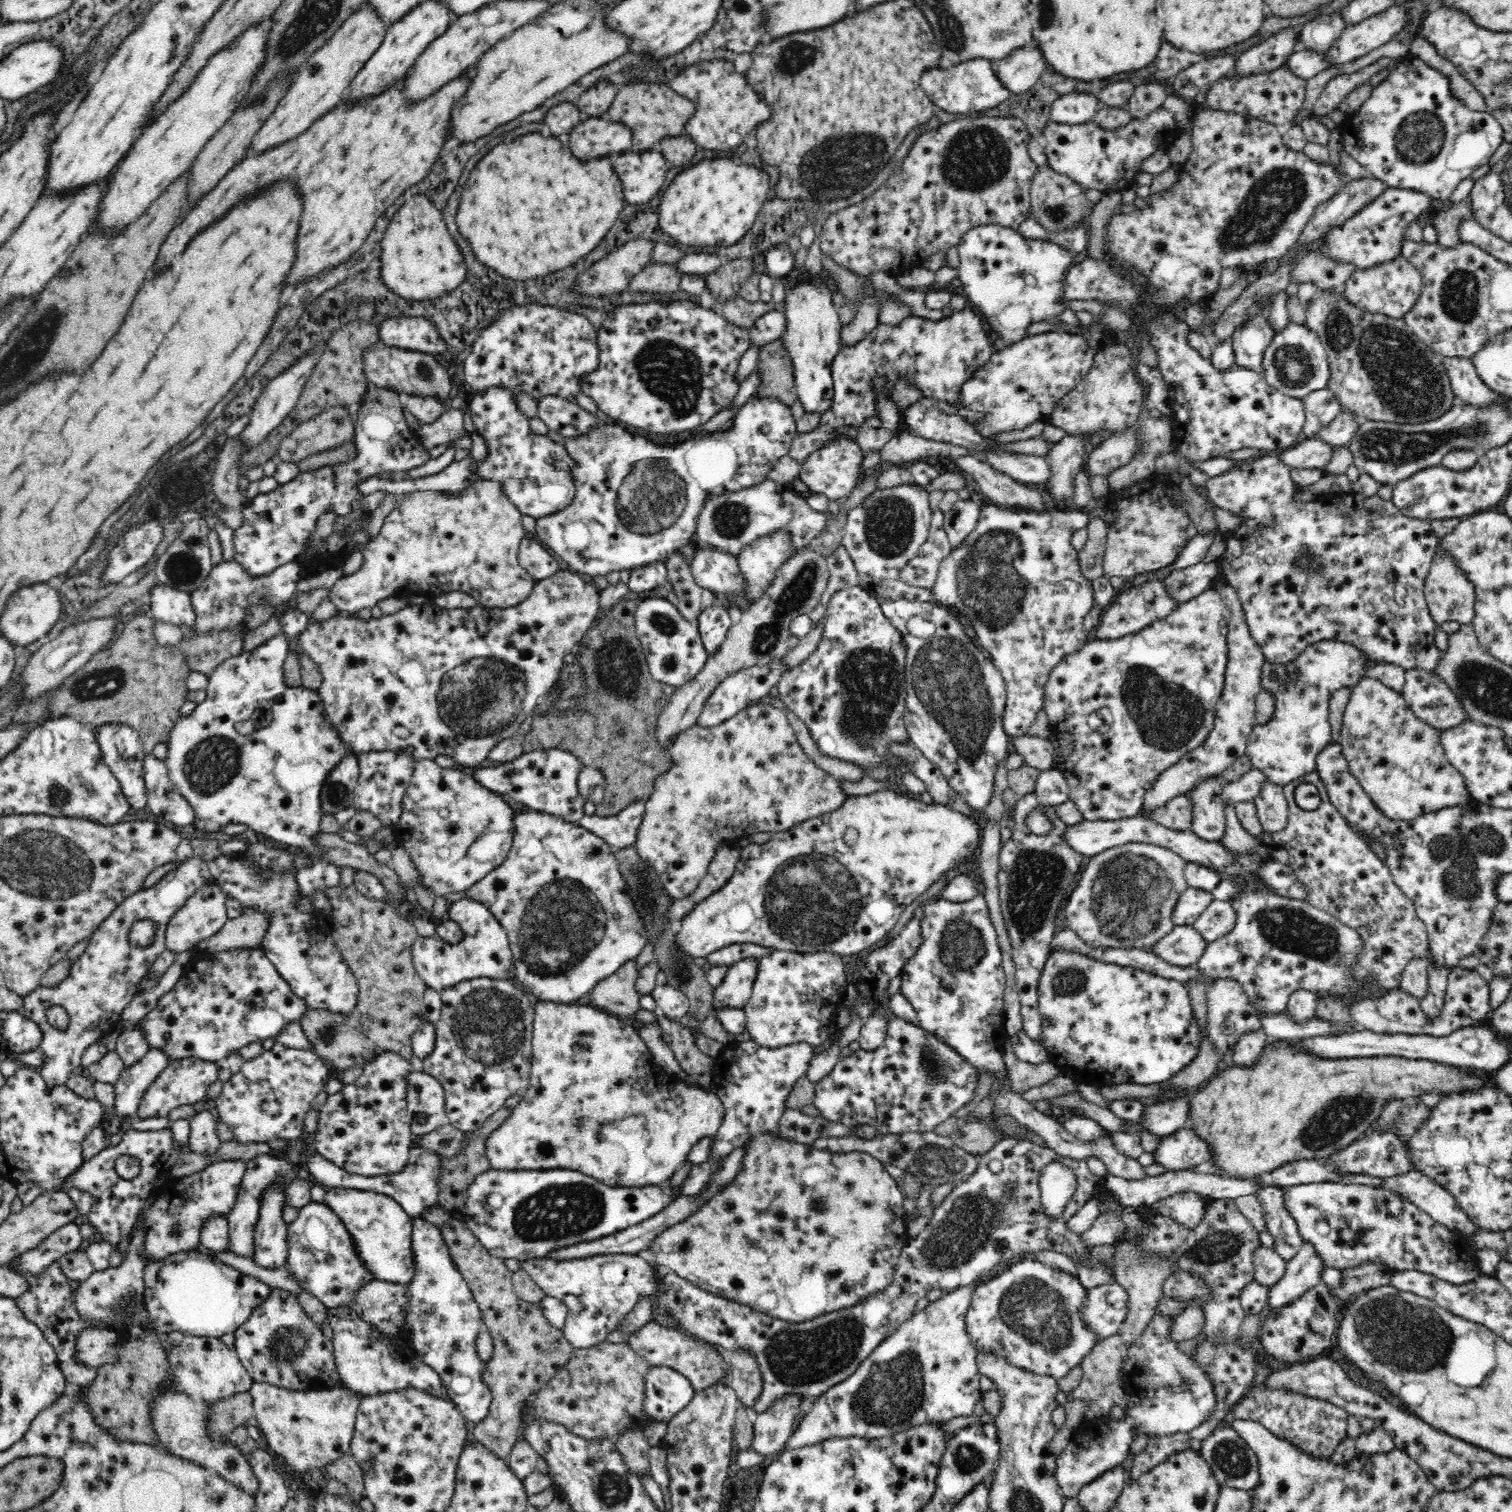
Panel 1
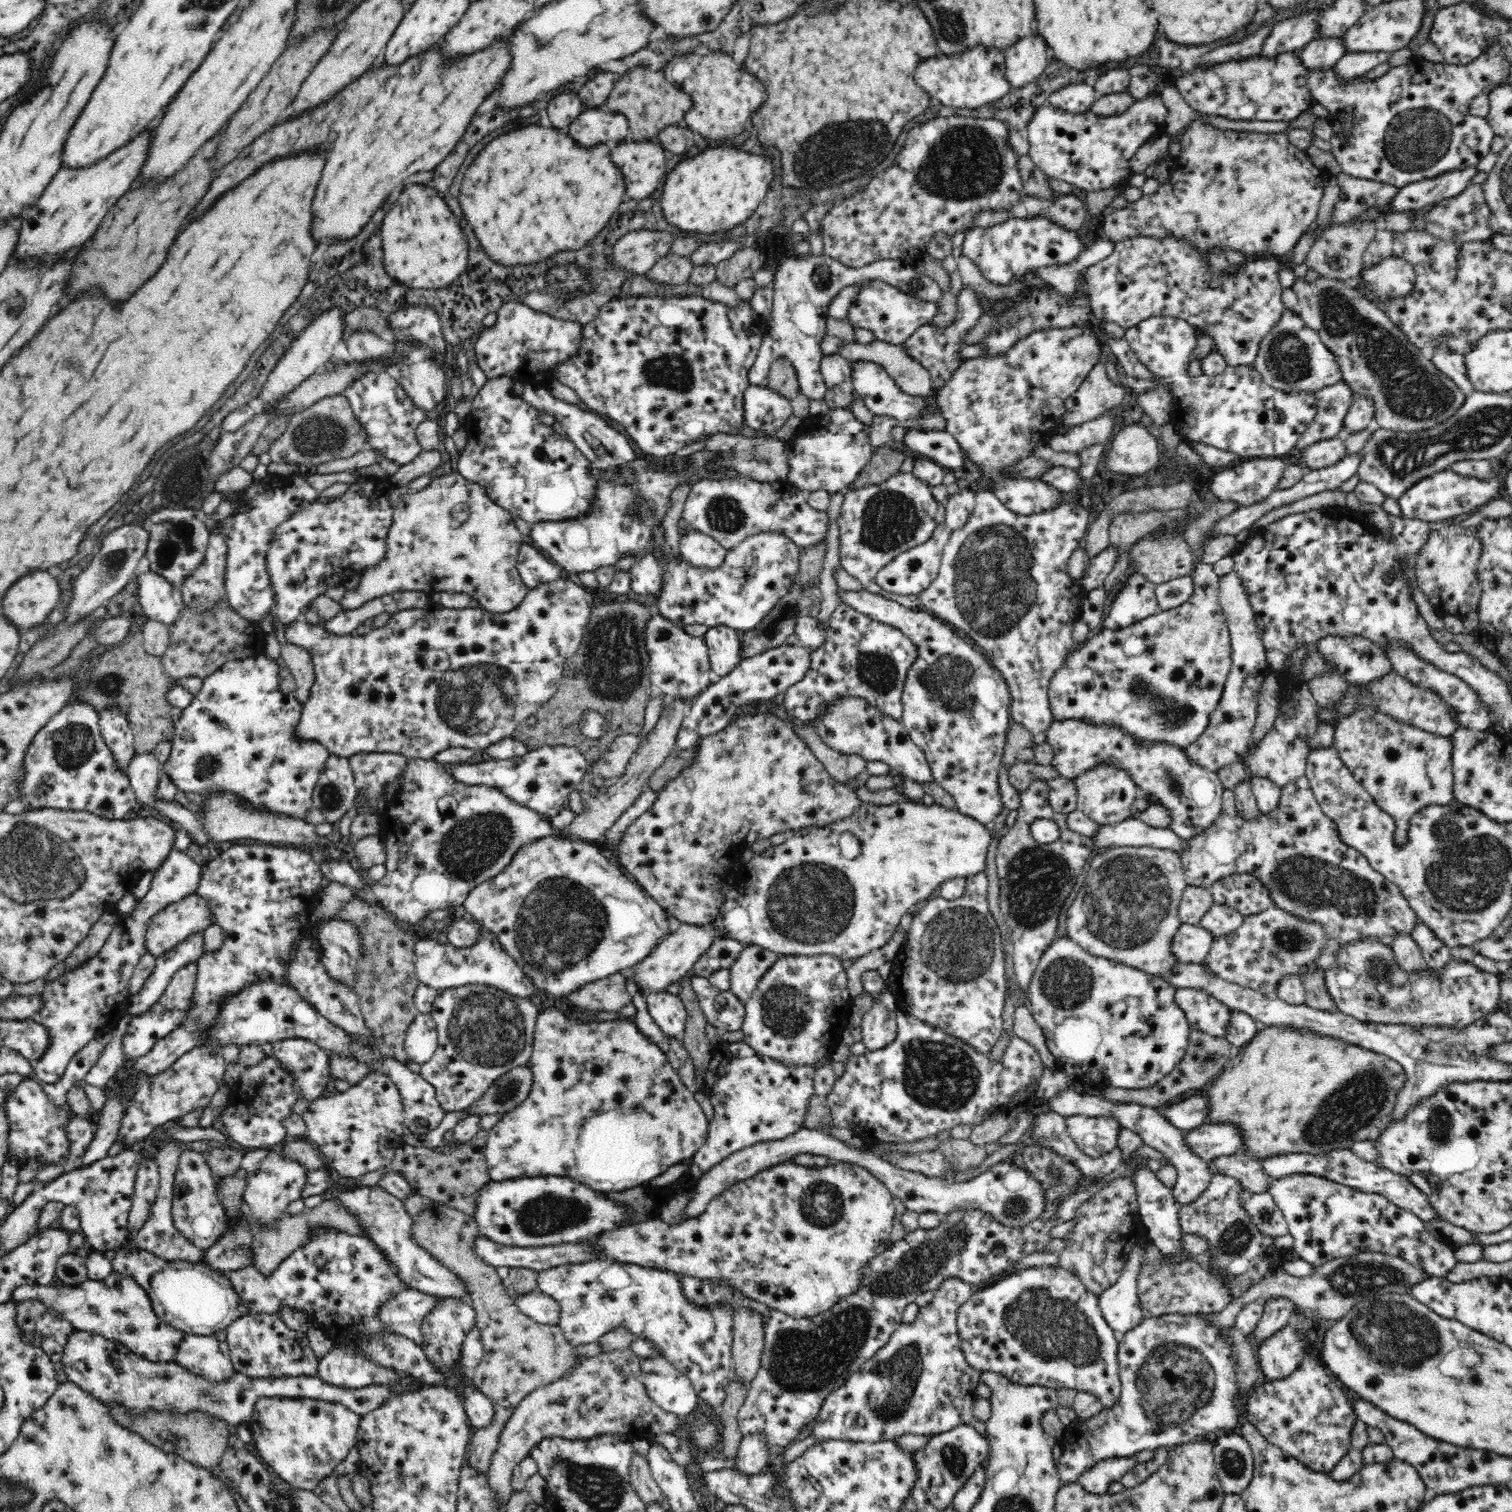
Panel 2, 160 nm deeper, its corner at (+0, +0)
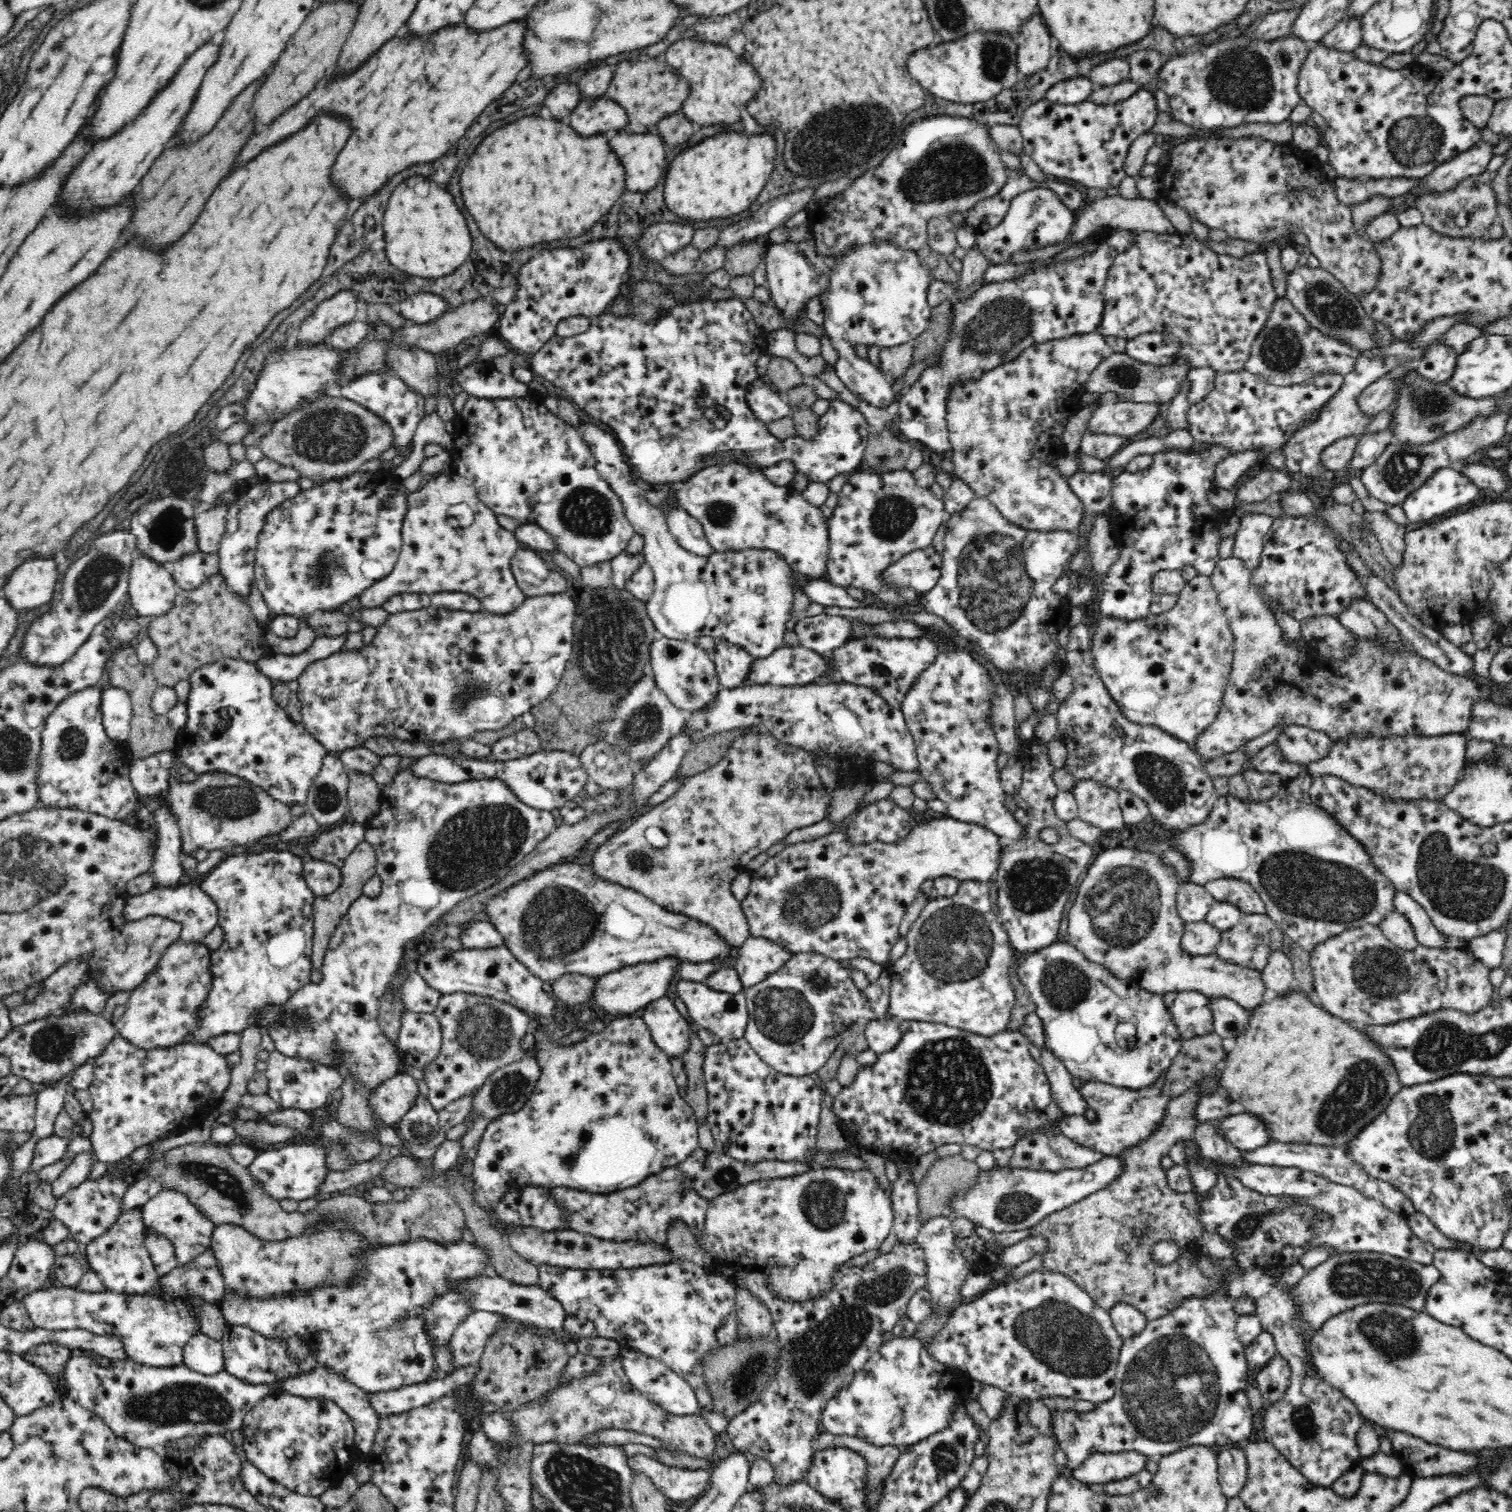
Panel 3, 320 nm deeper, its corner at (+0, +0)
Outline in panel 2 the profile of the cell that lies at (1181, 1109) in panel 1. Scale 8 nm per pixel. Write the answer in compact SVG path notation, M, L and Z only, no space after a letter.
M1193 1092L1190 1098L1174 1104L1170 1108L1164 1107L1161 1113L1176 1128L1187 1132L1198 1128L1206 1122L1210 1122L1209 1102Z

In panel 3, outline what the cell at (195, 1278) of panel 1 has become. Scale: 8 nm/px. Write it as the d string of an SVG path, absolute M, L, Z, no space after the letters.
M138 1207L121 1214L112 1226L108 1226L108 1230L104 1230L98 1238L90 1240L85 1246L90 1268L102 1279L106 1291L140 1295L142 1292L150 1292L159 1280L145 1245L146 1226L143 1223L141 1209Z

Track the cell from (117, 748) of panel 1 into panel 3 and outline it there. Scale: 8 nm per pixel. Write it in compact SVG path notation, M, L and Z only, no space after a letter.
M111 686L102 692L103 725L112 740L127 743L133 717L131 699L123 688Z

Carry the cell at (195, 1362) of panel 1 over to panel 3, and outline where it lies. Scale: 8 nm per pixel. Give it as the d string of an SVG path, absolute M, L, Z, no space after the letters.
M204 1333L194 1335L184 1347L183 1364L206 1376L224 1371L221 1341L212 1339Z

